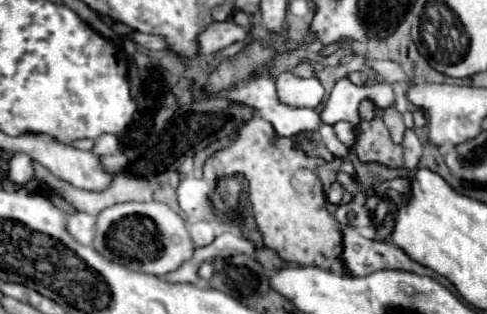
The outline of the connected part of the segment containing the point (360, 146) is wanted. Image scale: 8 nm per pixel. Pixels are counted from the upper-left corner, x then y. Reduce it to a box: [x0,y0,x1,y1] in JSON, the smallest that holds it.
[354,118,402,168]

